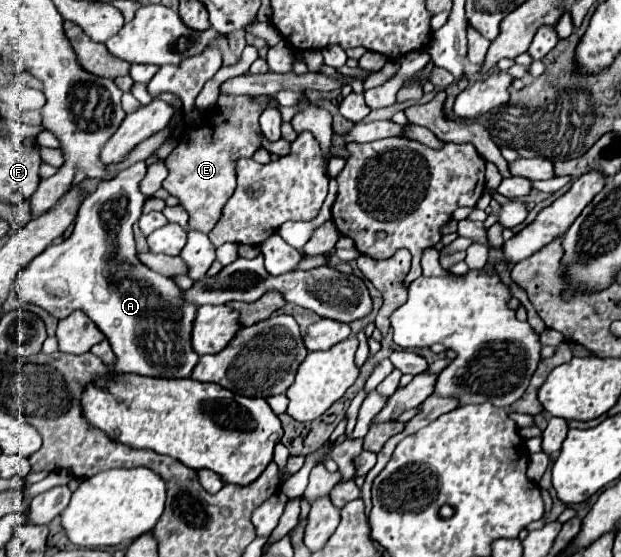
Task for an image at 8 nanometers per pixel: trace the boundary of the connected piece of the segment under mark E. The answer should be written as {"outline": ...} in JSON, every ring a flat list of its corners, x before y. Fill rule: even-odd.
{"outline":[[221,93,215,107,201,115,201,123,185,131,177,141,177,147,165,159,169,169,163,189,179,199,179,205,189,213,189,227,201,233,209,233,219,221,225,203,235,191,237,175,235,163,241,157,253,157,261,147,261,127,259,115,267,107,279,107,275,97,265,103,257,103,249,95,225,95]]}

